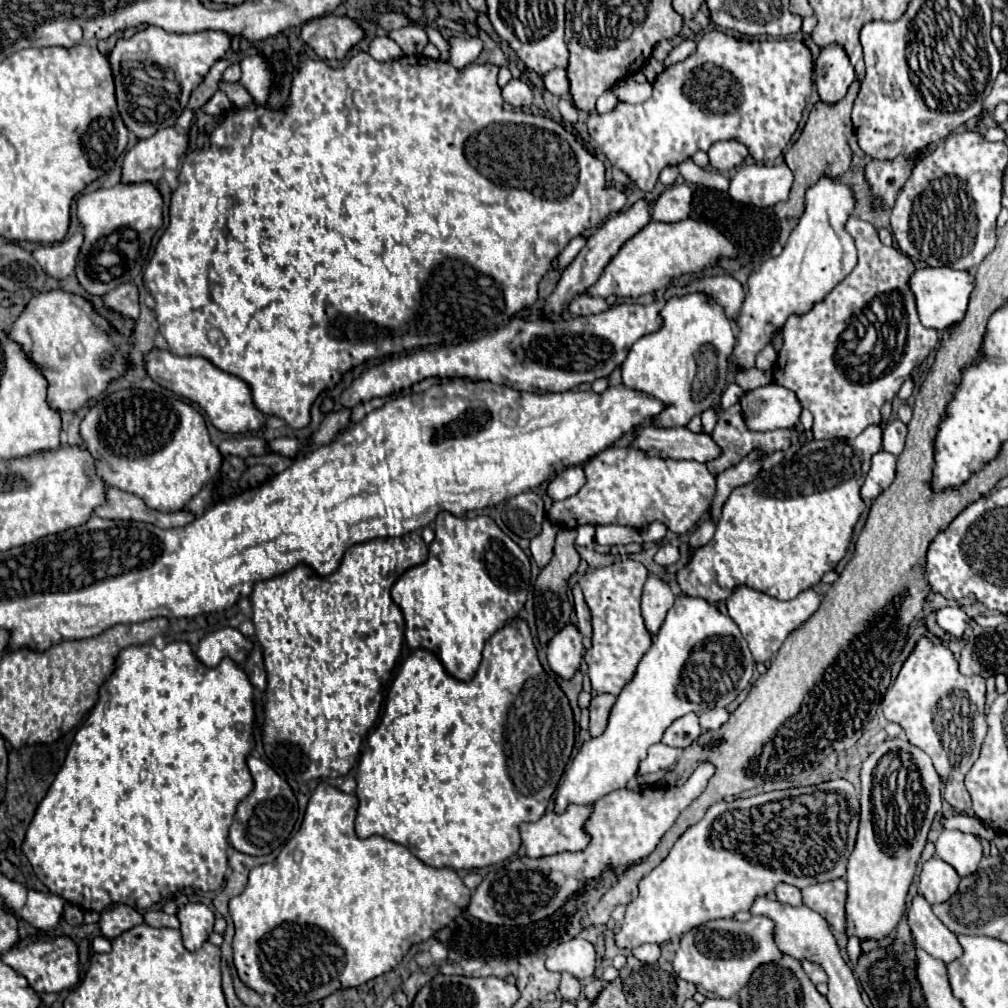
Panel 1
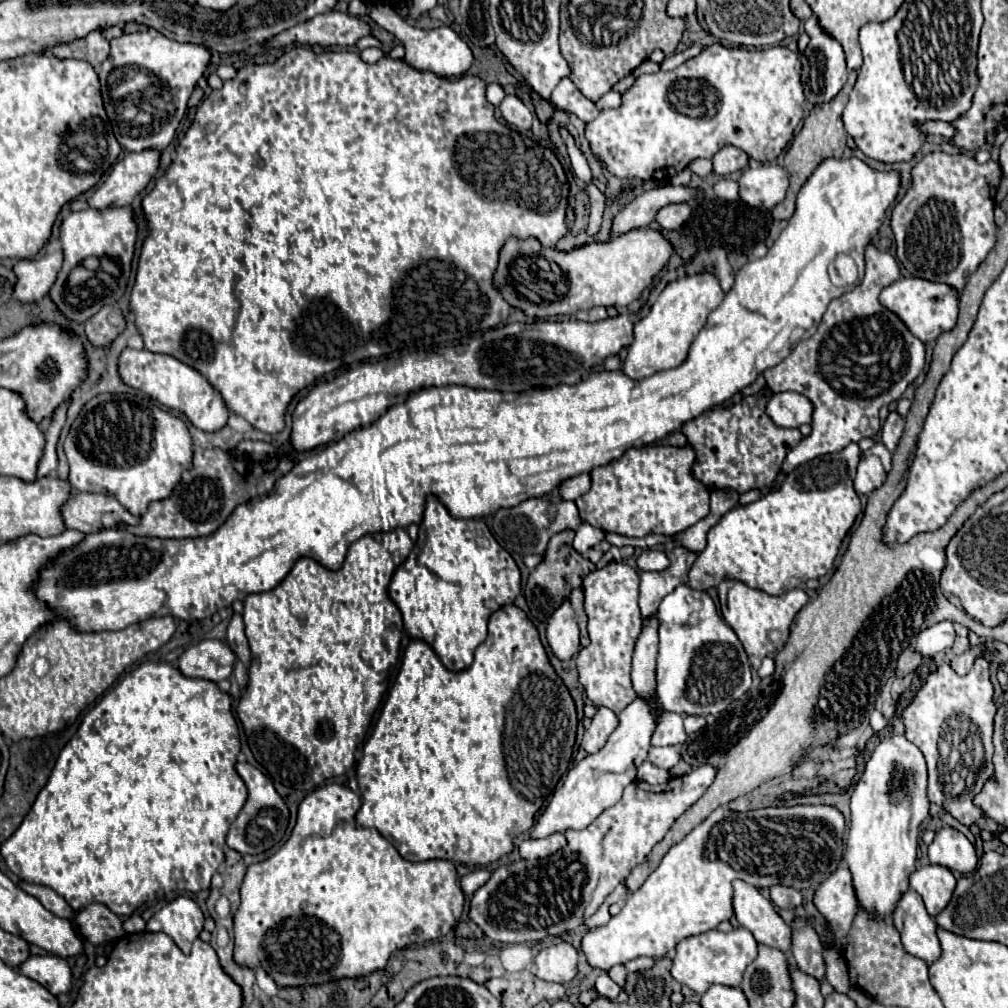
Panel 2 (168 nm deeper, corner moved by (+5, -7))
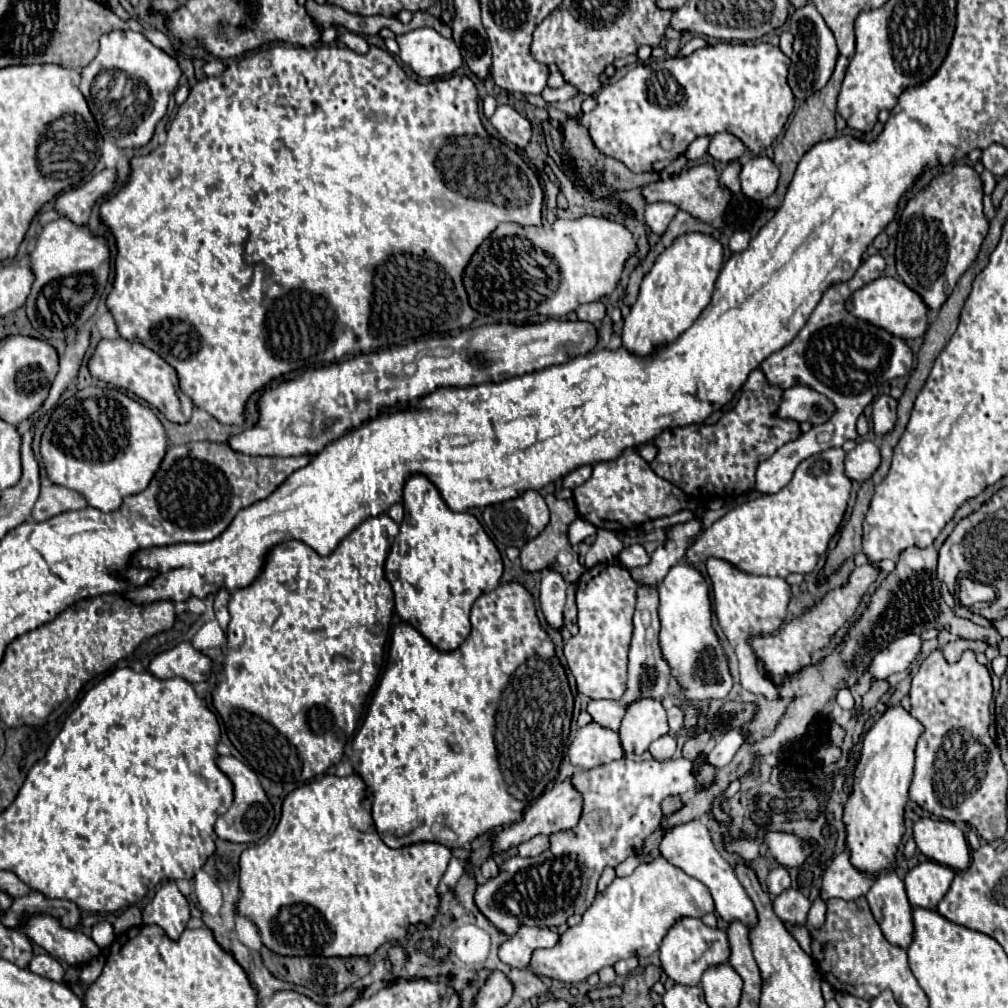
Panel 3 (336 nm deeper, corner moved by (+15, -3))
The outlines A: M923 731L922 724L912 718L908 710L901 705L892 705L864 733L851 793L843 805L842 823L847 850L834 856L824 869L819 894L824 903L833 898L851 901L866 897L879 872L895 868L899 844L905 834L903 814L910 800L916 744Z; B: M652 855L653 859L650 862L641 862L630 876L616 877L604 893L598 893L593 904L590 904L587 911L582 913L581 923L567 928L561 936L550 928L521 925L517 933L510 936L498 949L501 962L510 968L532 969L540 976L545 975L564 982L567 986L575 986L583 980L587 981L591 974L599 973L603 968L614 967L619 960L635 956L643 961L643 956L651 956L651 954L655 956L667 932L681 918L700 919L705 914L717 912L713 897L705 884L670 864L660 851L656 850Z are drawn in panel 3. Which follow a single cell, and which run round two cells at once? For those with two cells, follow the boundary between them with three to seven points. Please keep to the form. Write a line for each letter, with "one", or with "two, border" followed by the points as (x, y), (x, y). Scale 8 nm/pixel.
A: two, border (846, 850), (850, 862), (857, 869), (875, 877)
B: two, border (560, 936), (552, 947), (538, 948), (531, 955), (529, 960), (530, 968)

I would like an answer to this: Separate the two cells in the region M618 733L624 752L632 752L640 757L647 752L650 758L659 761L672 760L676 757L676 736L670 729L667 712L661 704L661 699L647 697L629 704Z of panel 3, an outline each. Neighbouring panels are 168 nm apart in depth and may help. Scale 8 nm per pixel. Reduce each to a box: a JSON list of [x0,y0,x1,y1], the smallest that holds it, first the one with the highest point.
[[618,697,672,757],[647,734,677,761]]

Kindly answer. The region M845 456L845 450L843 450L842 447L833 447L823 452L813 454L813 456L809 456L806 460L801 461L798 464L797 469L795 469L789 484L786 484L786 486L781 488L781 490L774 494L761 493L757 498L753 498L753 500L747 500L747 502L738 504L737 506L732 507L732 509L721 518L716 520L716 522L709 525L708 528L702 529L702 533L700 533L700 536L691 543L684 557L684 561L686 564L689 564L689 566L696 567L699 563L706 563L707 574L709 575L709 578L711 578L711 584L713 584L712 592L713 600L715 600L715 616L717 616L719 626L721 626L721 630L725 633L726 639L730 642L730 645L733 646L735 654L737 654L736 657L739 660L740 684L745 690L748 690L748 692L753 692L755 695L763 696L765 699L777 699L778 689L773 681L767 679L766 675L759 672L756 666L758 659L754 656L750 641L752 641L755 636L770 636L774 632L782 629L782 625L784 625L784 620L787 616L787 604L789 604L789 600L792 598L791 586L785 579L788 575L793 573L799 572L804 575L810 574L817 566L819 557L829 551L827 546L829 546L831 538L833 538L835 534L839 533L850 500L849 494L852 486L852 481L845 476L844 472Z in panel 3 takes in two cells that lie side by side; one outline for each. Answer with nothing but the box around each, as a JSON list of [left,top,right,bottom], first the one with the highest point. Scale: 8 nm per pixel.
[[684,447,852,579],[706,558,792,699]]

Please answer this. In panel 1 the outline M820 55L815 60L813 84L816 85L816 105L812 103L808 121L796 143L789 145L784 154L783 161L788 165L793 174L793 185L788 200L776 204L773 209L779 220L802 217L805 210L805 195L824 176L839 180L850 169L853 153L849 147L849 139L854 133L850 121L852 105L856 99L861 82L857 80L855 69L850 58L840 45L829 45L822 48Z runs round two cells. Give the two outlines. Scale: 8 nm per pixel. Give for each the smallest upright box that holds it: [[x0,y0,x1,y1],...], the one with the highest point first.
[[813,45,857,105],[773,80,861,220]]

